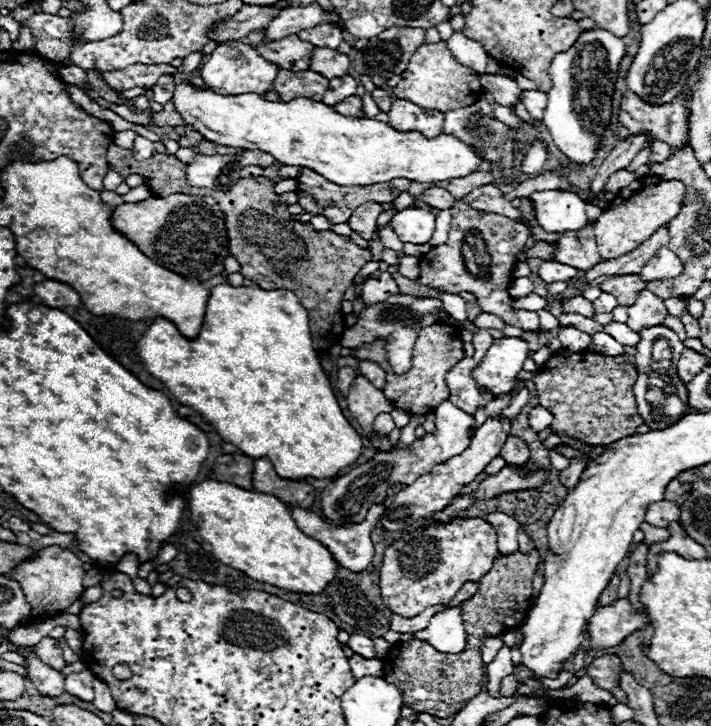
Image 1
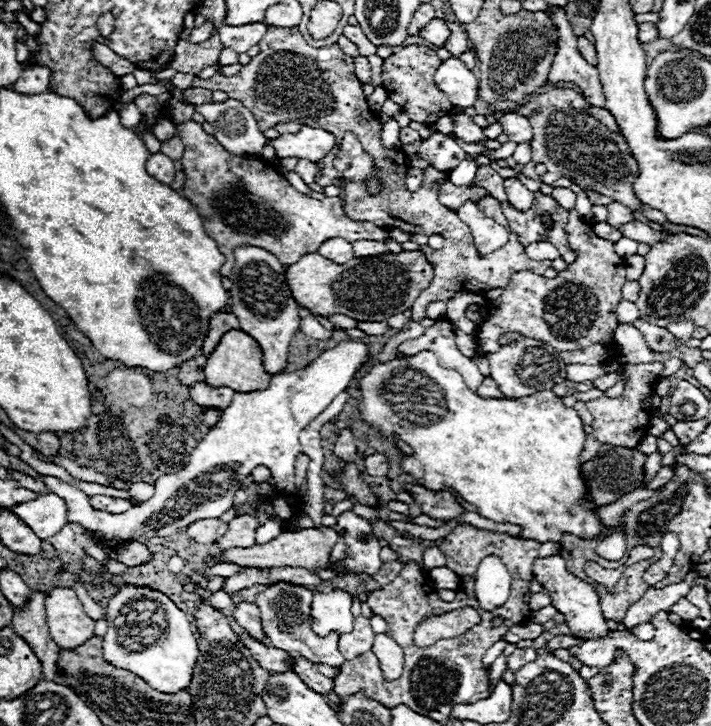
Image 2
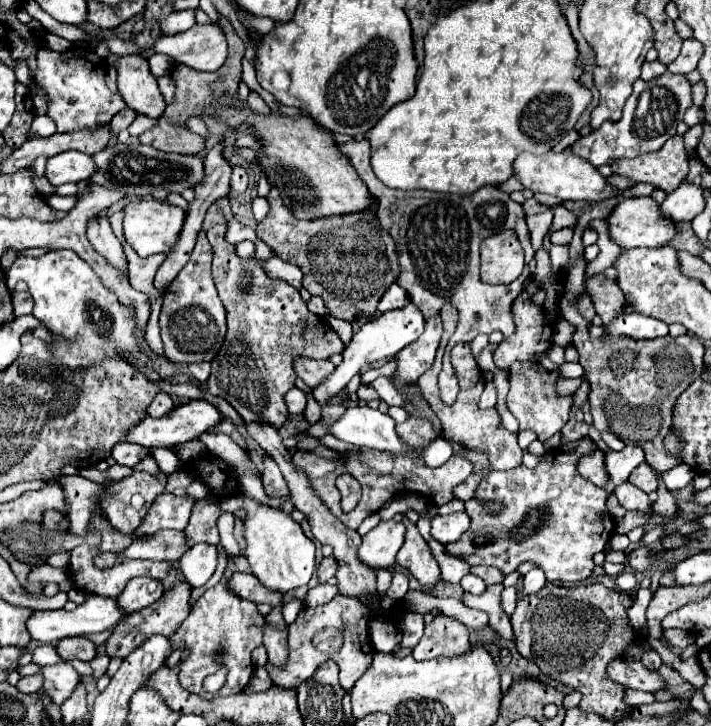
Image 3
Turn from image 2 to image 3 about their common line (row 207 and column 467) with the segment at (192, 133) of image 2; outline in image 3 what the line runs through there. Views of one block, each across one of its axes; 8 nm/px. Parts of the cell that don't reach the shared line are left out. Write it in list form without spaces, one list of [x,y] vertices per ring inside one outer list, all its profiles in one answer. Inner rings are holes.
[[[346,142],[338,144],[338,148],[350,156],[352,166],[356,168],[362,182],[368,190],[378,198],[378,216],[380,222],[392,232],[396,242],[400,276],[398,284],[408,292],[412,302],[424,312],[424,316],[434,316],[440,312],[444,302],[452,302],[458,308],[460,320],[458,328],[452,334],[446,354],[444,366],[440,372],[440,396],[444,404],[454,404],[458,396],[458,376],[454,366],[450,364],[450,350],[458,342],[472,342],[478,334],[492,334],[494,330],[504,332],[508,338],[514,332],[514,322],[510,316],[510,304],[520,294],[523,283],[530,275],[529,262],[534,257],[534,249],[530,240],[530,232],[525,221],[524,210],[518,202],[510,200],[508,194],[496,190],[494,186],[484,186],[470,196],[456,196],[444,192],[430,190],[392,190],[380,180],[376,180],[370,166],[370,142]],[[494,224],[494,226],[492,226]],[[506,228],[514,228],[525,255],[525,266],[518,280],[508,286],[492,286],[480,280],[480,244]],[[400,234],[400,238],[398,238]]]

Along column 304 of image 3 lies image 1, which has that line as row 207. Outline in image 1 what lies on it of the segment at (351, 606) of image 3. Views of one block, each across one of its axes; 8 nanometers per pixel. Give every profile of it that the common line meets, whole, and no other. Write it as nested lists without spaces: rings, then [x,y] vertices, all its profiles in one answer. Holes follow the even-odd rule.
[[[644,176],[634,180],[626,188],[622,188],[616,194],[616,198],[608,204],[608,208],[594,222],[594,234],[596,234],[600,256],[604,260],[610,260],[638,248],[658,228],[668,224],[672,216],[676,216],[676,212],[680,212],[682,200],[684,200],[684,184],[680,180]]]

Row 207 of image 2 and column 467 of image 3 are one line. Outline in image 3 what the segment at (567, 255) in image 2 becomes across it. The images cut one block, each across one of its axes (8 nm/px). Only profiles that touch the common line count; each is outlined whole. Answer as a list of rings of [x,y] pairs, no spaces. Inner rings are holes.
[[[580,438],[578,448],[572,454],[566,454],[562,450],[548,452],[544,462],[540,462],[536,468],[526,468],[524,464],[506,470],[506,472],[492,472],[488,480],[482,480],[476,488],[476,494],[472,500],[466,502],[466,512],[472,518],[470,530],[464,532],[464,536],[454,542],[446,544],[446,550],[462,560],[466,560],[472,566],[484,564],[494,566],[504,576],[516,572],[518,564],[532,560],[536,566],[540,566],[546,572],[548,582],[564,582],[564,584],[578,584],[582,580],[588,580],[594,568],[592,556],[596,552],[602,552],[614,532],[614,522],[606,508],[606,490],[594,486],[592,482],[586,482],[576,474],[576,462],[582,454],[588,454],[592,450],[592,440]],[[486,502],[498,502],[502,504],[502,510],[494,514],[484,504]]]

